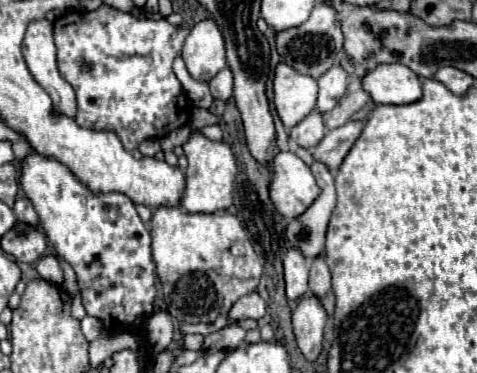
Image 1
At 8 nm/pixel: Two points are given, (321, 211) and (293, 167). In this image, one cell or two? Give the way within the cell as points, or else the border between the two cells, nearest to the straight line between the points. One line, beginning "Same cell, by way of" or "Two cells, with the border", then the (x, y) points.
Two cells, with the border (294, 220), (299, 215), (303, 215), (307, 211), (308, 206), (311, 206), (312, 202), (315, 202), (316, 198), (320, 195), (319, 184), (310, 166)

